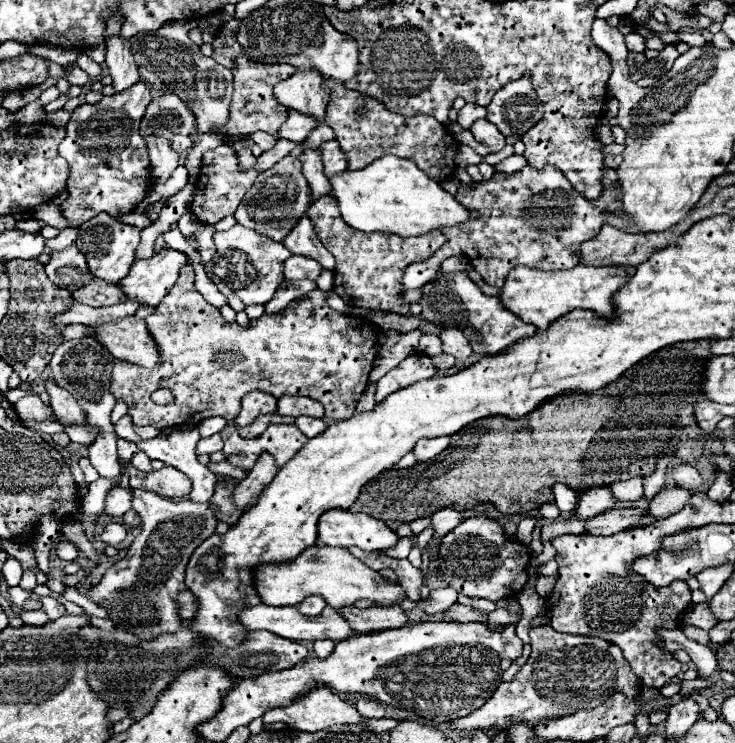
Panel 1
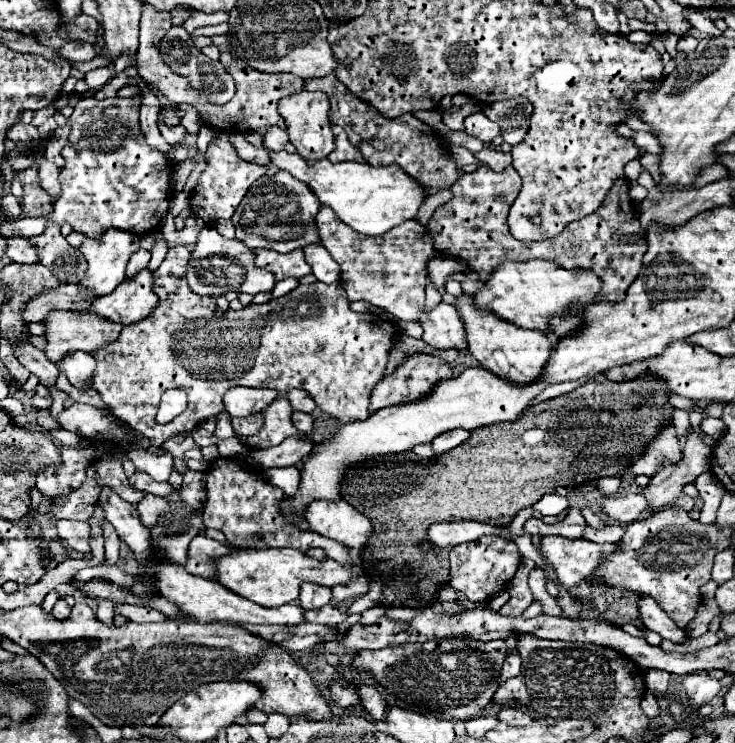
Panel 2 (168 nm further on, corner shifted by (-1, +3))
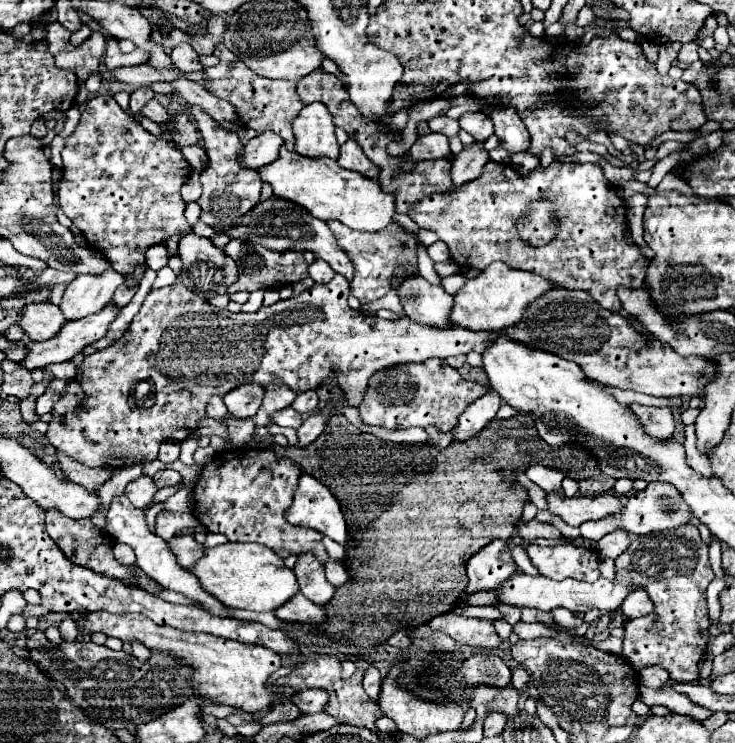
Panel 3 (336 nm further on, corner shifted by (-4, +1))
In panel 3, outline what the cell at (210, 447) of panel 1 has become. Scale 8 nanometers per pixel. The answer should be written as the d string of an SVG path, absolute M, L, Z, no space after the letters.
M220 397L210 399L210 403L208 403L208 417L216 419L220 423L226 423L226 413L228 413L228 409L224 407L224 401Z

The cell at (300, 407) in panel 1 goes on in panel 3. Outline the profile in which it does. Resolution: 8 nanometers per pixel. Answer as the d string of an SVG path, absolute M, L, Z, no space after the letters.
M304 391L304 393L300 393L300 395L294 399L292 407L294 407L296 411L300 411L302 415L310 415L310 413L316 411L316 407L318 407L318 395L316 395L316 391Z

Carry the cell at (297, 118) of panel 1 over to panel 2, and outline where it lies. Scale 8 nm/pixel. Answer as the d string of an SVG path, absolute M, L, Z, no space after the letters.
M271 127L265 135L263 135L263 147L269 151L281 151L283 145L289 141L289 135L285 129L279 127Z

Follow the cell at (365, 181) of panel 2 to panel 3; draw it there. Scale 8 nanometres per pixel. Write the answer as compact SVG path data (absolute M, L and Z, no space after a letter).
M280 147L280 157L258 169L262 181L268 181L274 195L302 205L318 219L338 219L356 231L382 231L396 215L396 193L386 193L378 181L368 179L356 171L342 169L328 157L304 157L296 151Z

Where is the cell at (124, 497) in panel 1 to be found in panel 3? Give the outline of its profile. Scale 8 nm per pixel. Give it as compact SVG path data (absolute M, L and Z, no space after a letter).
M124 495L116 497L112 501L112 507L108 511L108 533L116 537L116 541L120 543L126 543L134 549L136 553L136 565L148 575L152 577L158 585L162 585L164 589L170 589L170 591L176 591L188 599L192 599L194 603L200 603L208 613L212 615L218 615L218 617L228 617L228 607L224 603L220 603L216 597L212 597L204 587L202 583L198 581L196 575L192 575L188 569L180 567L180 563L176 561L176 555L172 553L170 545L158 537L156 533L152 533L148 529L148 523L146 523L146 511L144 509L138 509L138 507L132 507L132 503L128 503L128 499Z

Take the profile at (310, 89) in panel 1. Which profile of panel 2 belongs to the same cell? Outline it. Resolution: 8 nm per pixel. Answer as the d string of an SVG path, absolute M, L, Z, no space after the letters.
M301 91L279 101L279 115L285 119L289 141L309 163L325 159L335 149L335 135L329 123L329 99L321 91Z

